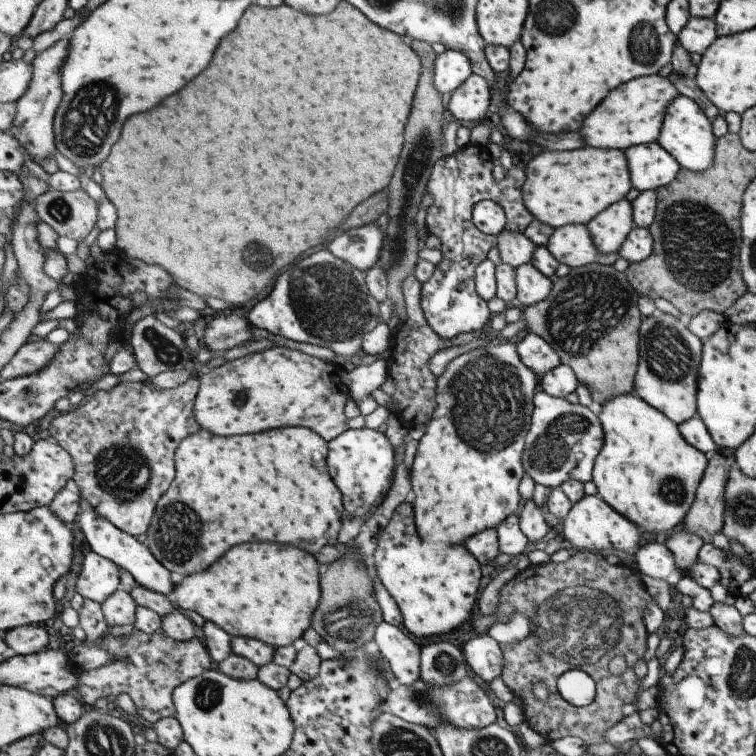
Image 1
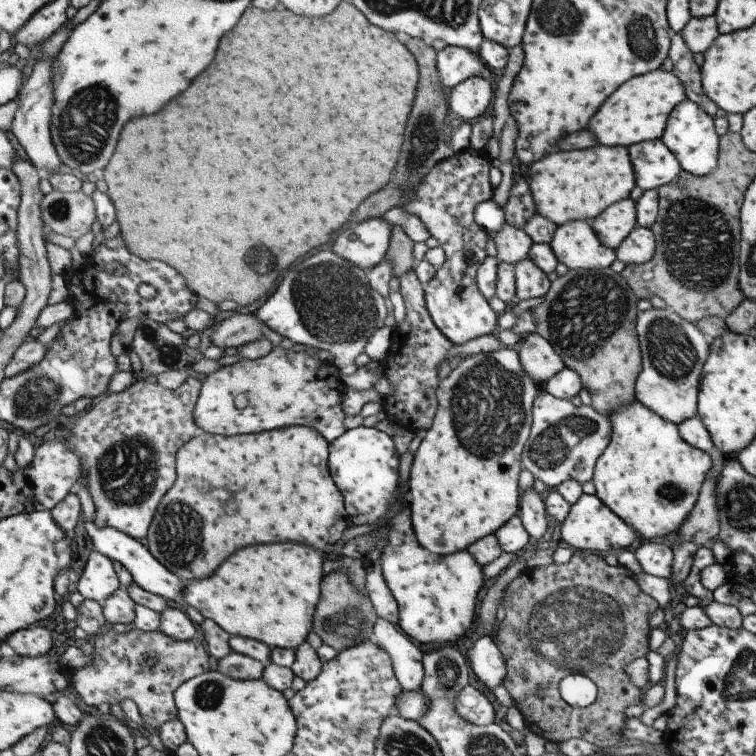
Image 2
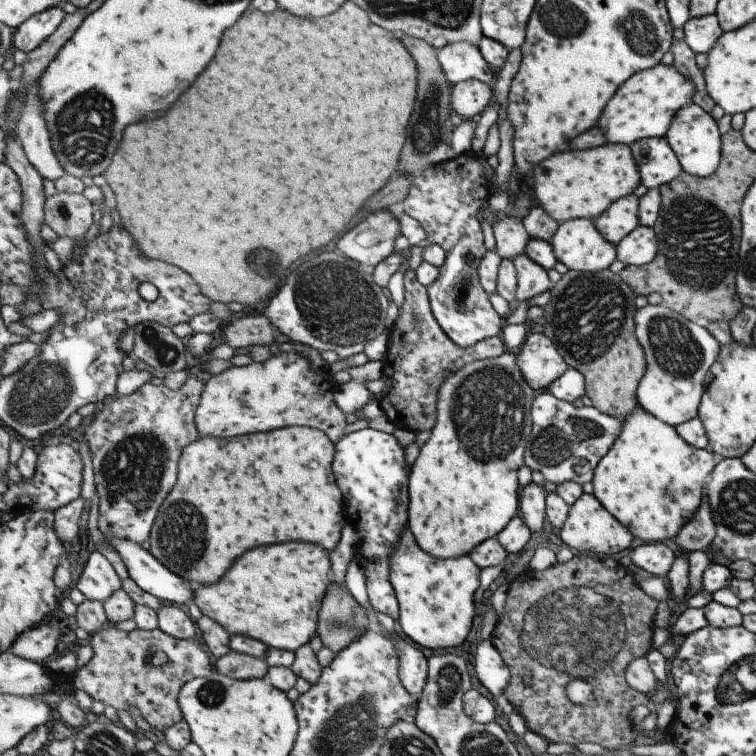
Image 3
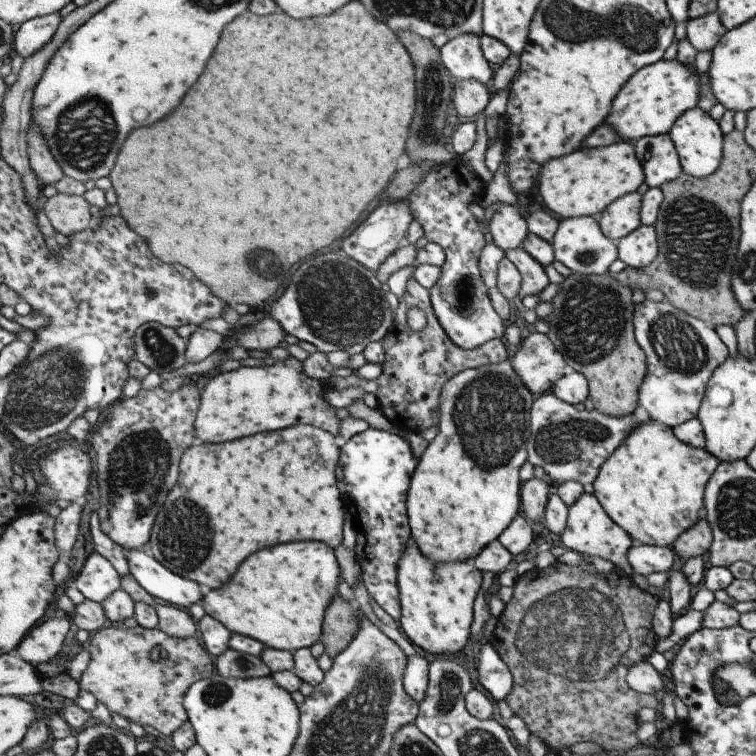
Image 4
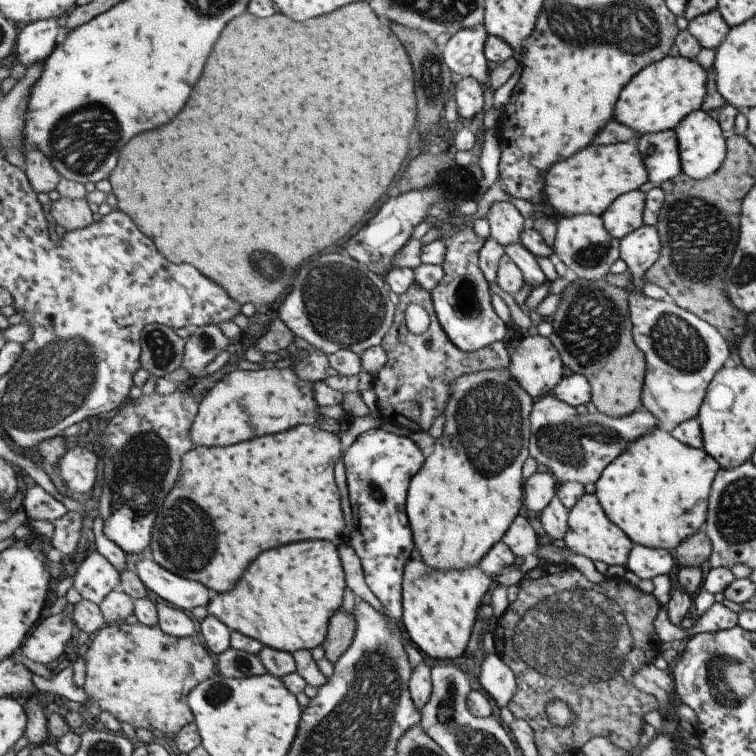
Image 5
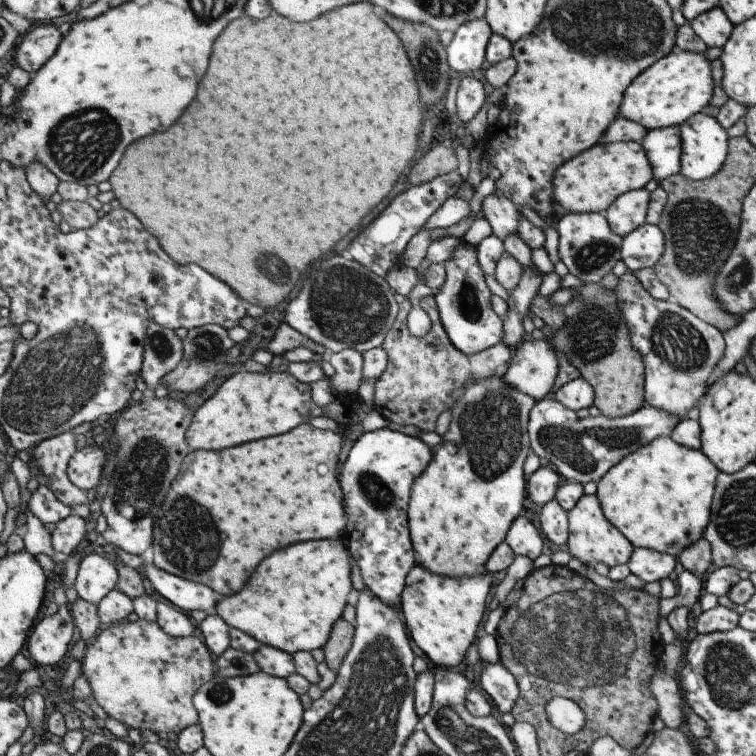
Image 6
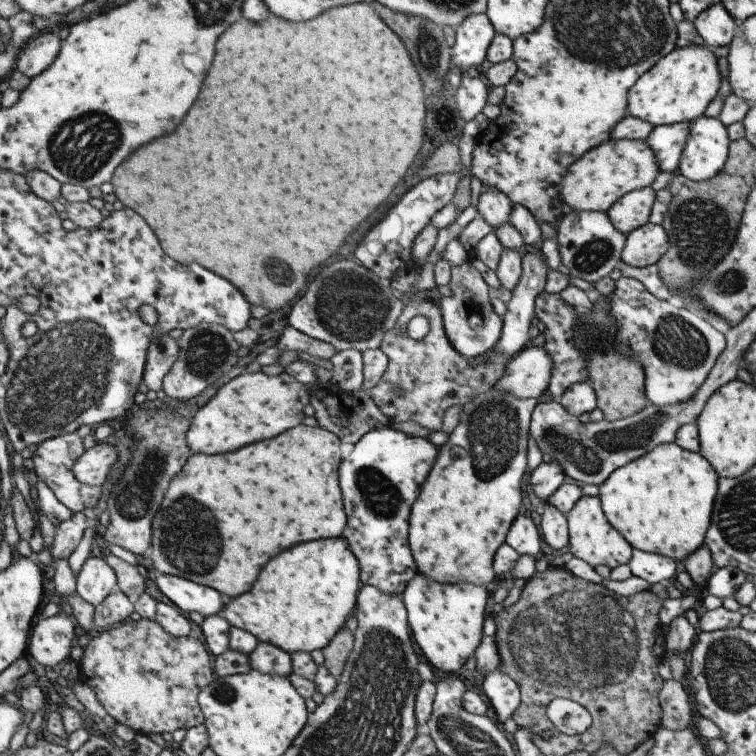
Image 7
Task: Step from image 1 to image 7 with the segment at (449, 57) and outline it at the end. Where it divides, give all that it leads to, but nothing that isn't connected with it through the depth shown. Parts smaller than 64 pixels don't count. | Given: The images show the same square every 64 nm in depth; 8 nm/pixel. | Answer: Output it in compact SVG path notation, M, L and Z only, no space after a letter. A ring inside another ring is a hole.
M487 13L473 14L463 20L456 29L455 46L452 46L452 62L460 68L460 73L474 73L474 68L488 60L488 50L497 30Z

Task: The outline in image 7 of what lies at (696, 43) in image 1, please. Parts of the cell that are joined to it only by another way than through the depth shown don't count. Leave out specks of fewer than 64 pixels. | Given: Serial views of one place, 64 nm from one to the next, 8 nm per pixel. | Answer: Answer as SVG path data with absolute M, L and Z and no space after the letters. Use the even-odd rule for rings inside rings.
M720 2L699 12L692 22L704 45L711 49L727 46L739 25Z

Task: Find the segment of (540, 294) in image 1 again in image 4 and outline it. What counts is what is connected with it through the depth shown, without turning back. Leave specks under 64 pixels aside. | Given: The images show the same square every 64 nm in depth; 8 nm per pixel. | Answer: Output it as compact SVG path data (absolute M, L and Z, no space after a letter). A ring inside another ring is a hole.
M524 247L507 250L506 256L517 266L523 278L521 290L514 299L515 303L520 305L521 300L523 300L525 296L539 294L539 292L543 292L543 290L551 284L547 272L545 272L545 268L543 268L544 266L540 262L537 262Z

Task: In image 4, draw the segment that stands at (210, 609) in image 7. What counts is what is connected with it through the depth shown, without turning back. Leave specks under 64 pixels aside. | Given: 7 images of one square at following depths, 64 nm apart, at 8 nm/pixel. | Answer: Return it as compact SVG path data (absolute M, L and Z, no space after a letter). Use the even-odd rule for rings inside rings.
M128 550L130 572L139 584L155 598L161 598L169 604L181 608L190 608L193 604L201 605L205 594L197 581L179 576L166 565L162 565L154 555L141 550Z

